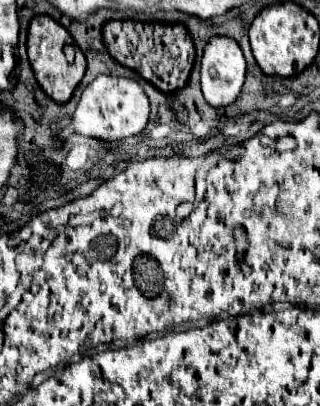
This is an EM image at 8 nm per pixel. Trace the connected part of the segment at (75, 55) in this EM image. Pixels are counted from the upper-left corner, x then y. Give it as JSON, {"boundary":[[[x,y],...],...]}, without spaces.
{"boundary":[[[50,16],[32,18],[28,30],[28,58],[36,80],[44,86],[44,92],[48,92],[48,96],[52,96],[60,104],[70,100],[74,88],[80,84],[86,72],[86,58],[82,50],[76,46],[70,32]]]}

